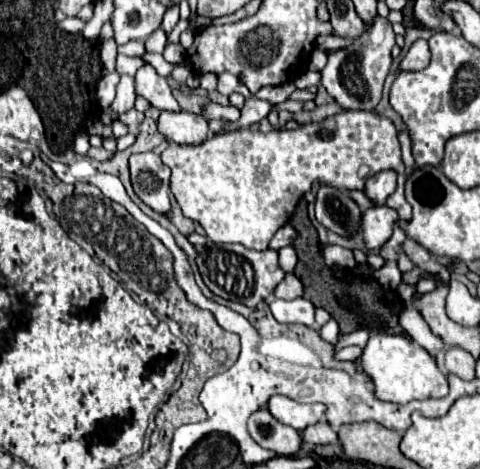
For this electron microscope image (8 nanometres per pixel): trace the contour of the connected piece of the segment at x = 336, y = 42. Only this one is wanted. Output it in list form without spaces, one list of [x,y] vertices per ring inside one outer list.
[[[334,34],[316,40],[316,46],[318,46],[320,50],[324,50],[324,52],[326,52],[326,50],[340,50],[340,48],[344,48],[346,44],[348,44],[346,38],[340,38],[340,36],[334,36]]]

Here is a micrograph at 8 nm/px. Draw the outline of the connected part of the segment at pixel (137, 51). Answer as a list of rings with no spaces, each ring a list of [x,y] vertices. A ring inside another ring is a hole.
[[[134,40],[134,42],[128,42],[128,44],[118,46],[118,52],[130,54],[130,56],[142,56],[146,50],[144,50],[144,46],[142,46],[142,42],[140,42],[140,40]]]

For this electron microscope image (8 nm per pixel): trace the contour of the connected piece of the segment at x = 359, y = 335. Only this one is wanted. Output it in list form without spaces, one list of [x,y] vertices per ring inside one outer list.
[[[356,330],[356,332],[352,332],[352,334],[348,334],[348,336],[344,336],[342,340],[340,340],[340,344],[338,344],[338,348],[344,348],[344,346],[352,346],[352,344],[358,344],[358,346],[366,346],[368,344],[368,338],[370,338],[370,334],[366,332],[366,330]]]

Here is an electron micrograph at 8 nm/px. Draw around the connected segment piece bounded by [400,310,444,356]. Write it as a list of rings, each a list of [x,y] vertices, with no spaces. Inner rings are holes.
[[[402,310],[402,318],[400,318],[400,326],[402,330],[416,342],[420,344],[424,350],[428,350],[432,356],[436,356],[438,350],[444,348],[444,342],[432,334],[432,330],[428,328],[426,320],[422,318],[420,312],[416,310]]]

